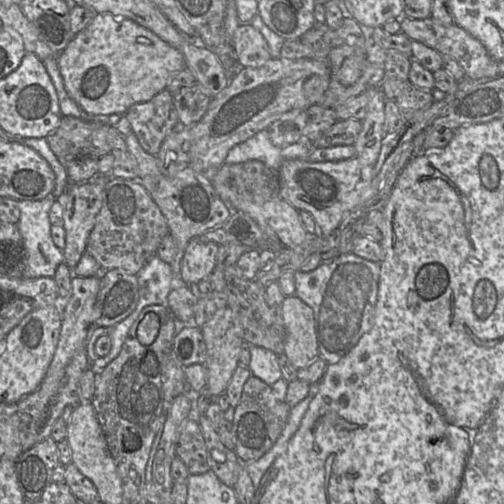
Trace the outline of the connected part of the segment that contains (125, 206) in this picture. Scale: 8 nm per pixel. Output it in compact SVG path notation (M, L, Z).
M109 177L86 252L103 270L122 269L137 276L156 254L161 239L167 234L170 234L167 221L142 184L137 180Z

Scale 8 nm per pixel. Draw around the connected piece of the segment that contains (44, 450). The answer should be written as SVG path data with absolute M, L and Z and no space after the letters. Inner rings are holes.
M51 438L37 443L17 458L15 473L26 501L34 503L45 488L54 483L52 475L58 465L63 464L59 460L57 442Z

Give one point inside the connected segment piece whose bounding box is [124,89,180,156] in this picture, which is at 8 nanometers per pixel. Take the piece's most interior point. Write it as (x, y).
(151, 122)

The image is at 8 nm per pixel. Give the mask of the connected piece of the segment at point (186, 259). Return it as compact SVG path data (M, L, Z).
M200 237L191 239L183 255L179 279L182 279L187 285L197 284L200 282L216 268L217 253L218 245L216 243L204 242Z

